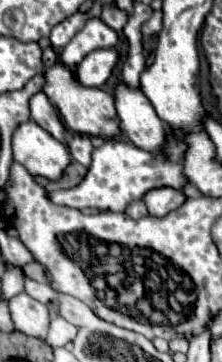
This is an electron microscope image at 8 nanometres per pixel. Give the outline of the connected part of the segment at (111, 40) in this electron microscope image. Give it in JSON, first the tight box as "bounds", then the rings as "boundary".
{"bounds":[61,18,119,68],"boundary":[[[89,18],[85,26],[73,36],[73,40],[63,48],[61,52],[61,62],[65,66],[75,68],[89,52],[97,48],[109,48],[115,46],[119,40],[117,32],[109,28],[101,18]]]}

